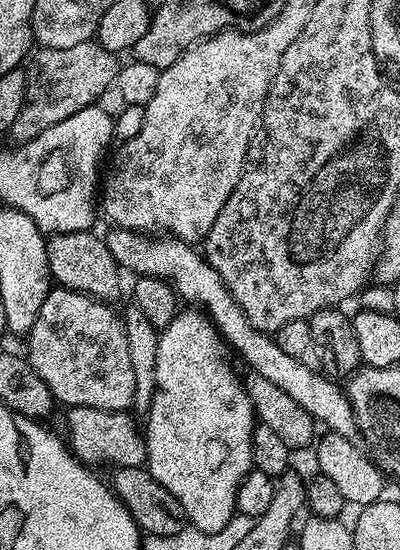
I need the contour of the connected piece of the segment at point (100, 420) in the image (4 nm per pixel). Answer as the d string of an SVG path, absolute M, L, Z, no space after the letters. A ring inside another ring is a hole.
M90 406L68 408L67 443L81 464L97 466L108 464L112 468L142 468L148 459L146 442L141 425L136 425L137 417L131 411L111 412Z

